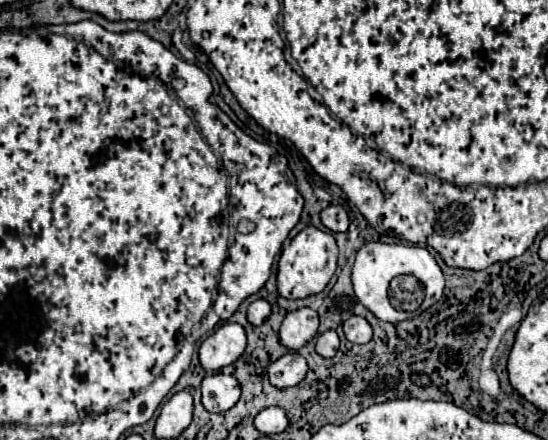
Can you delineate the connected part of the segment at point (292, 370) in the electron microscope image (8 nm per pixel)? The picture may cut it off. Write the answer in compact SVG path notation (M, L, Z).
M297 352L281 356L267 368L269 382L277 388L297 386L305 378L305 374L307 374L307 360Z

